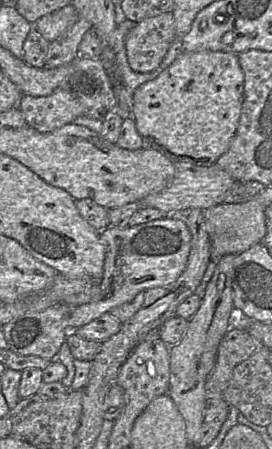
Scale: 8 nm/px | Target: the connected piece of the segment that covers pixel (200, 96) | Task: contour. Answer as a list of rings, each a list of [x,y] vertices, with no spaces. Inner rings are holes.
[[[182,51],[174,62],[155,79],[133,93],[133,113],[136,129],[144,140],[143,148],[161,152],[173,163],[187,162],[210,166],[229,148],[238,126],[244,93],[244,72],[238,54],[222,51]]]

